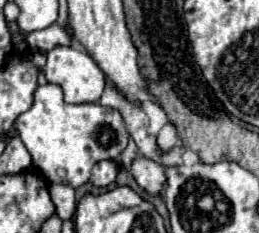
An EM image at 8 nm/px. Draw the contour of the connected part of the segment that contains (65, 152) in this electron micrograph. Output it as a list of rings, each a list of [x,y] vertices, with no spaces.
[[[40,85],[32,109],[16,119],[18,137],[24,141],[32,163],[52,183],[80,187],[90,179],[90,171],[100,161],[114,161],[120,165],[122,153],[128,145],[128,131],[122,115],[116,109],[102,105],[68,105],[62,99],[58,85]]]

